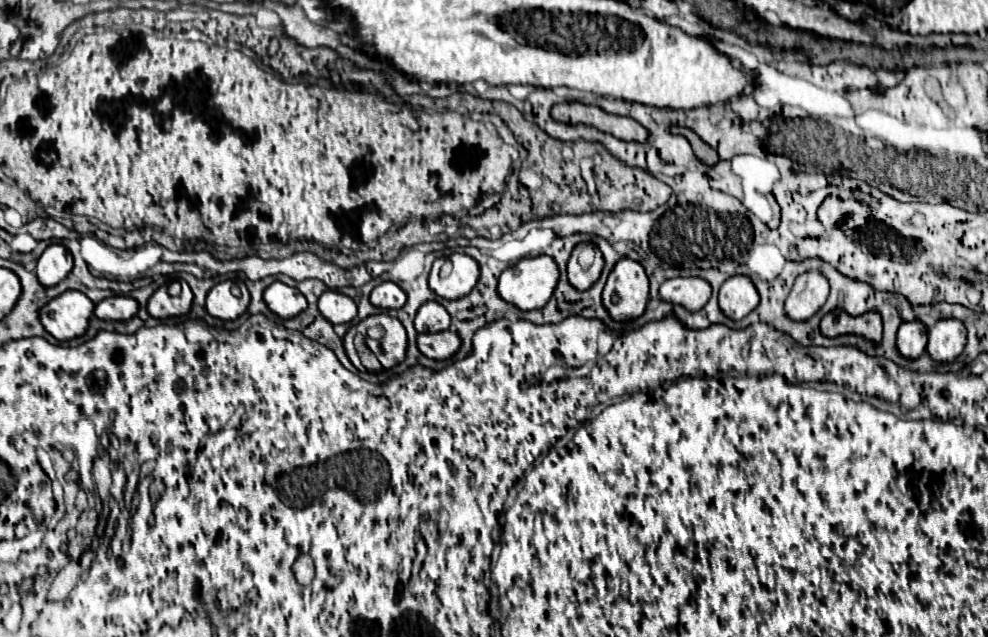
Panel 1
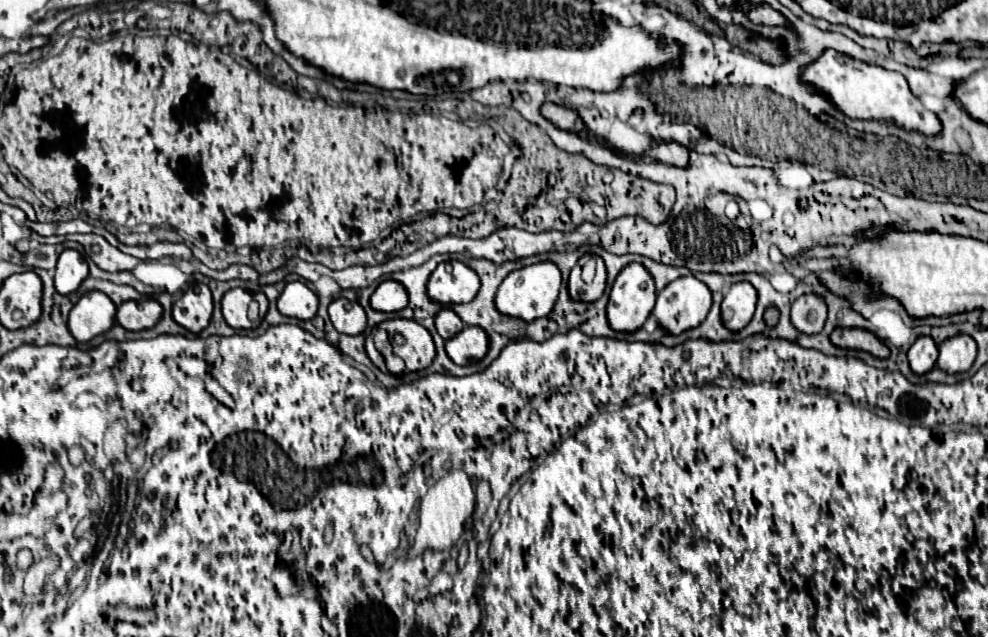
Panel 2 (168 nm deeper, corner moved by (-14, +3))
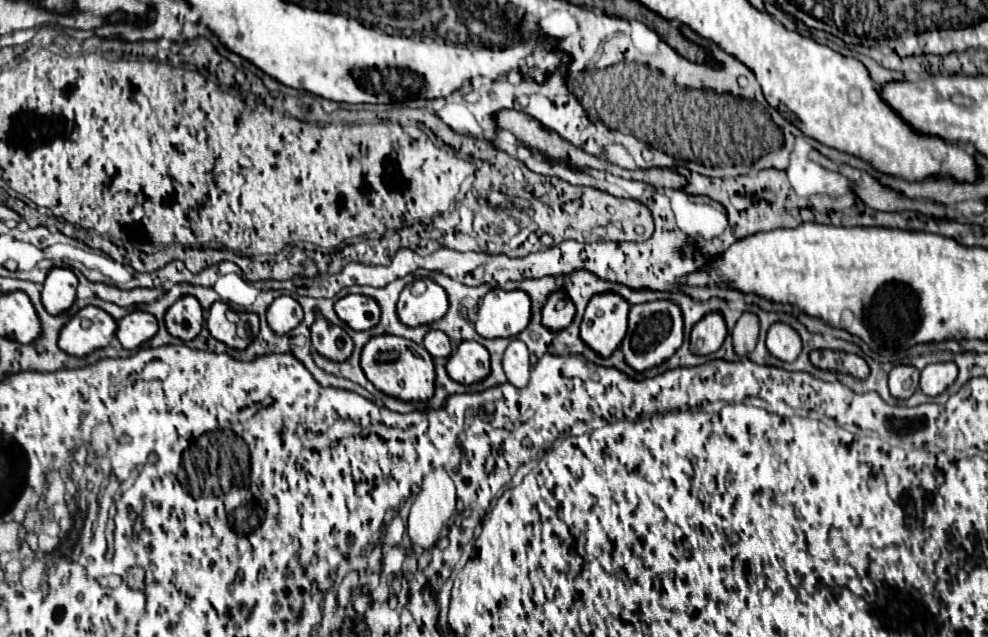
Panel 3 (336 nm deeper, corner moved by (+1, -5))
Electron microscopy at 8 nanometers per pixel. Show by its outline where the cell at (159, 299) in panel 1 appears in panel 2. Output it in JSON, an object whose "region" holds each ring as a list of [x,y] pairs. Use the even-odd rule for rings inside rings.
{"region":[[[200,284],[200,290],[194,292],[188,288],[180,300],[172,306],[174,320],[190,332],[200,332],[208,326],[212,316],[212,294],[206,284]]]}

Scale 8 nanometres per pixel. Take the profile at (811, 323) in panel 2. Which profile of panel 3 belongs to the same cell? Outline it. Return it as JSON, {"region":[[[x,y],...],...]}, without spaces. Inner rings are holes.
{"region":[[[777,322],[769,328],[765,344],[767,344],[767,350],[771,352],[771,356],[775,356],[783,362],[793,362],[801,354],[799,334],[783,322]]]}

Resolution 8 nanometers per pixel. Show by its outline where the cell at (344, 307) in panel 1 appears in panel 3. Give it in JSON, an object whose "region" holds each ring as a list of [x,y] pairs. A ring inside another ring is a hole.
{"region":[[[319,318],[311,326],[311,344],[323,358],[333,362],[345,362],[353,352],[349,334],[343,328],[329,324],[325,318]]]}

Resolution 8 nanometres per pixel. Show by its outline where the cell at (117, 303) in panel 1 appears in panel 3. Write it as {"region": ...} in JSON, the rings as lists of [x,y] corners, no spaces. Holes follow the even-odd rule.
{"region":[[[135,310],[119,320],[117,338],[127,350],[139,348],[143,342],[151,340],[157,334],[157,320],[149,312]]]}

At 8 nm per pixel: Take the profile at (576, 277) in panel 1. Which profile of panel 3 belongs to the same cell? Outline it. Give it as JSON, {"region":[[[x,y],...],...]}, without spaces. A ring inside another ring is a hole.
{"region":[[[559,290],[559,292],[553,292],[547,304],[543,306],[541,324],[549,332],[559,332],[559,330],[565,330],[573,322],[573,316],[575,316],[573,302],[565,296],[565,290]]]}

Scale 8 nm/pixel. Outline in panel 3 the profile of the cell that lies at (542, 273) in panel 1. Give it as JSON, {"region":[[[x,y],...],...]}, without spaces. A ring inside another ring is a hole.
{"region":[[[491,290],[479,306],[475,330],[483,338],[511,338],[525,330],[531,318],[529,296],[521,290]]]}

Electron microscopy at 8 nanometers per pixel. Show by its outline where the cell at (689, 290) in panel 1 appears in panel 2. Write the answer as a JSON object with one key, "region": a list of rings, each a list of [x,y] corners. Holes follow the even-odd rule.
{"region":[[[682,276],[658,292],[654,316],[670,334],[696,328],[712,306],[710,288],[694,276]]]}

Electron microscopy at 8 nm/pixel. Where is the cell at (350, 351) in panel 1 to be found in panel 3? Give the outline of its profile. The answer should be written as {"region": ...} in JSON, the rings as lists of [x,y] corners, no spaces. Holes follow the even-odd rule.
{"region":[[[377,336],[371,338],[360,356],[360,366],[365,376],[373,382],[377,390],[381,390],[387,396],[393,396],[403,402],[423,402],[429,400],[435,392],[435,366],[433,358],[429,358],[429,352],[405,338],[399,336]]]}

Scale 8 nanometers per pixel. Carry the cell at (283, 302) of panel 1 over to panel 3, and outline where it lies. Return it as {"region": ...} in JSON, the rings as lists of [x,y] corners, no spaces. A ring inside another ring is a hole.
{"region":[[[287,294],[275,298],[267,310],[267,324],[277,336],[291,332],[295,326],[299,326],[301,320],[303,320],[303,310],[299,302]]]}

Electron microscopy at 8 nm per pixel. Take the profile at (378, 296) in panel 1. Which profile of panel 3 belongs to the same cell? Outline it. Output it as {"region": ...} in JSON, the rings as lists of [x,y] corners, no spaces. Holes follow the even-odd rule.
{"region":[[[343,296],[333,306],[335,314],[353,330],[369,330],[379,322],[379,306],[367,296]]]}

